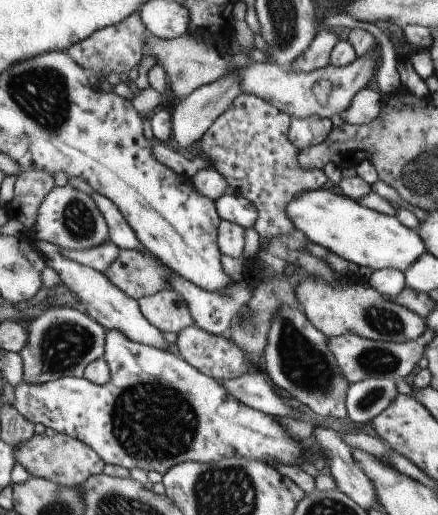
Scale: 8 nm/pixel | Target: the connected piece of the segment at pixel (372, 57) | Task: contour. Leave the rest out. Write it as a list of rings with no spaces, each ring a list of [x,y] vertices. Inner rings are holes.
[[[364,54],[358,56],[347,66],[332,66],[328,64],[318,70],[312,72],[291,72],[278,68],[278,66],[270,63],[251,63],[244,66],[240,70],[240,88],[242,93],[252,94],[266,100],[268,104],[272,104],[276,109],[288,114],[290,118],[330,118],[333,115],[340,116],[340,112],[344,112],[352,100],[352,96],[370,84],[374,66],[376,66],[378,54]]]

